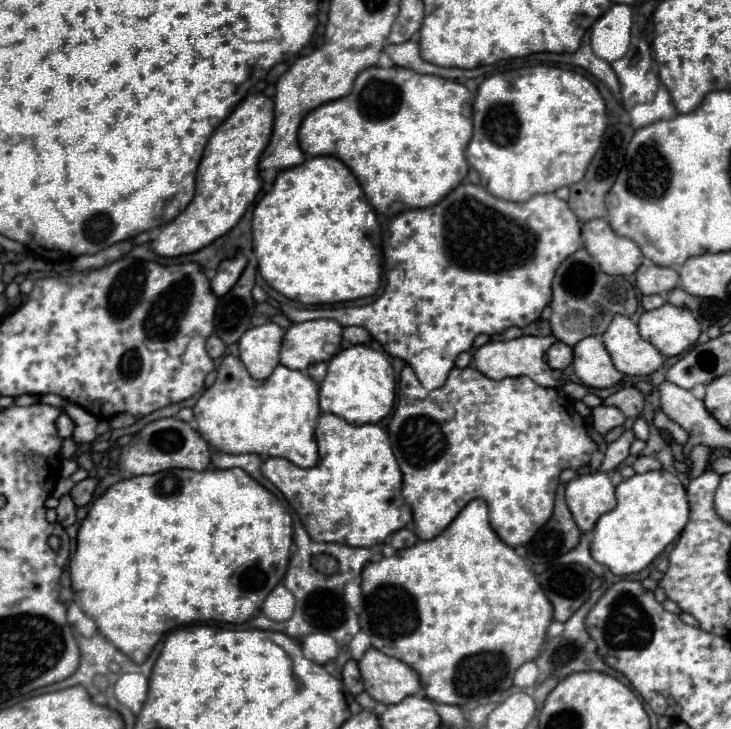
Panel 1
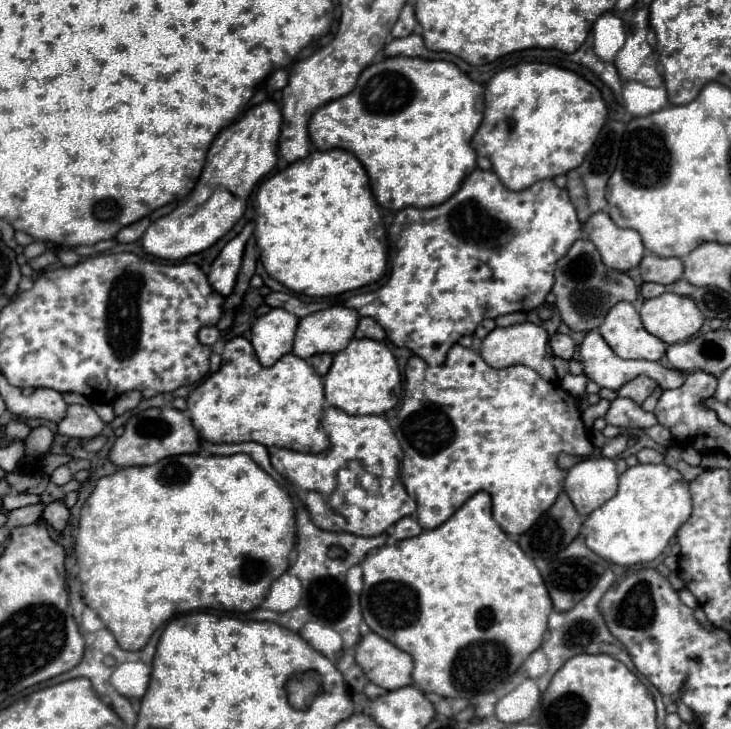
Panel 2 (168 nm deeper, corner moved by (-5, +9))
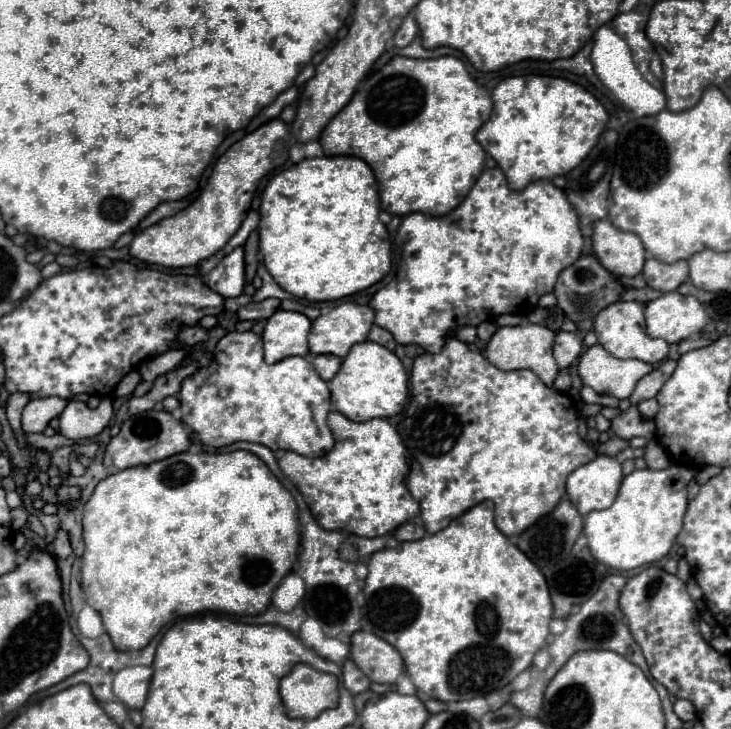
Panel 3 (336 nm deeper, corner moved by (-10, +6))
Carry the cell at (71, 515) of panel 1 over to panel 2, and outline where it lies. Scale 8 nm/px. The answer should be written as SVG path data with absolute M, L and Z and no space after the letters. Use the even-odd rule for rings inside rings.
M55 501L55 503L49 503L45 505L43 513L41 513L41 519L47 521L55 531L63 533L67 521L69 521L69 509L61 503L61 501Z

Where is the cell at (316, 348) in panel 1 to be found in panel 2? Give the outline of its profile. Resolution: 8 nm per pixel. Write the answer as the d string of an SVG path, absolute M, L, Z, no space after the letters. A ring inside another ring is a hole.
M329 307L311 313L299 321L293 353L309 359L315 353L339 353L353 339L359 323L359 313L349 307Z

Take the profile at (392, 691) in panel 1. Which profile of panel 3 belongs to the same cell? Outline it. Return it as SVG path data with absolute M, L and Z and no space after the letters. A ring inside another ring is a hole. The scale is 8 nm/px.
M356 632L352 636L350 654L356 666L372 682L396 684L398 678L406 674L406 666L398 650L394 650L394 646L390 646L386 640L378 638L372 632Z

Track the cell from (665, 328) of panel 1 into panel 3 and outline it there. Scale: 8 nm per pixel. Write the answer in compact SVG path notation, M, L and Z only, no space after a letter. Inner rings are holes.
M666 292L652 300L644 308L646 332L652 338L662 338L668 344L686 340L692 334L702 332L708 324L704 306L694 296L682 296L678 292Z

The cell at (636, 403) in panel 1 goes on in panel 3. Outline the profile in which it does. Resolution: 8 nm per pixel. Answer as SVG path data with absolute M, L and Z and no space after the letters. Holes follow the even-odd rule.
M664 362L662 364L662 368L656 368L654 372L650 372L650 374L646 374L640 382L638 382L638 386L634 388L634 392L632 392L632 396L630 396L630 402L632 404L638 404L638 402L642 402L642 400L648 400L648 398L654 398L656 394L658 394L658 390L664 386L664 382L668 380L668 364L670 364L670 372L676 368L676 362Z

